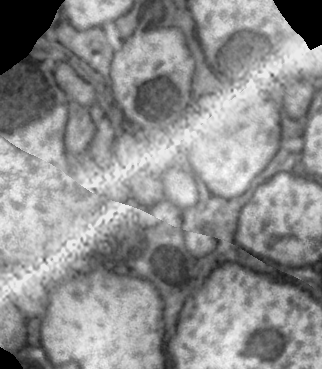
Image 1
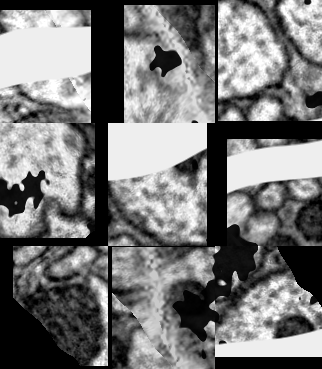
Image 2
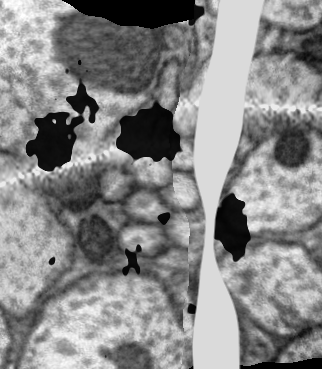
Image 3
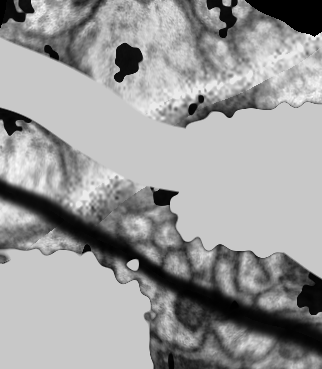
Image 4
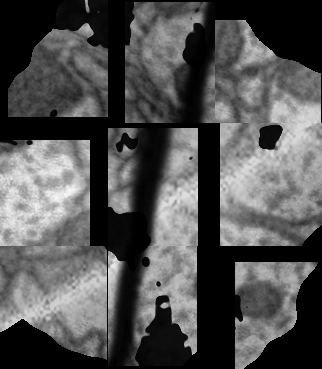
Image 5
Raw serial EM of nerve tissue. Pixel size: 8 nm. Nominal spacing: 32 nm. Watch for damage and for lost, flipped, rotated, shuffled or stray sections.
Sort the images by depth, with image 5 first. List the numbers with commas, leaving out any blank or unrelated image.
5, 1, 3, 2, 4

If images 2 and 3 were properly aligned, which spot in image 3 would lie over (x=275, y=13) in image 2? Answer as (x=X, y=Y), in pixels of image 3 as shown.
(x=295, y=242)

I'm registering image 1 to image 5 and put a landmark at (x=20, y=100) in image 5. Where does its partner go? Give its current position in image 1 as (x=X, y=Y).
(x=1, y=106)

